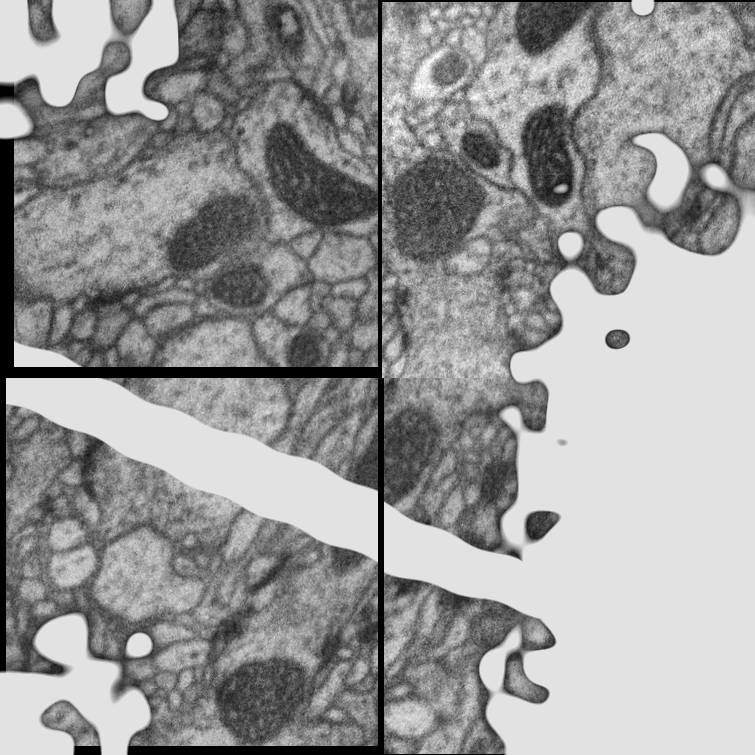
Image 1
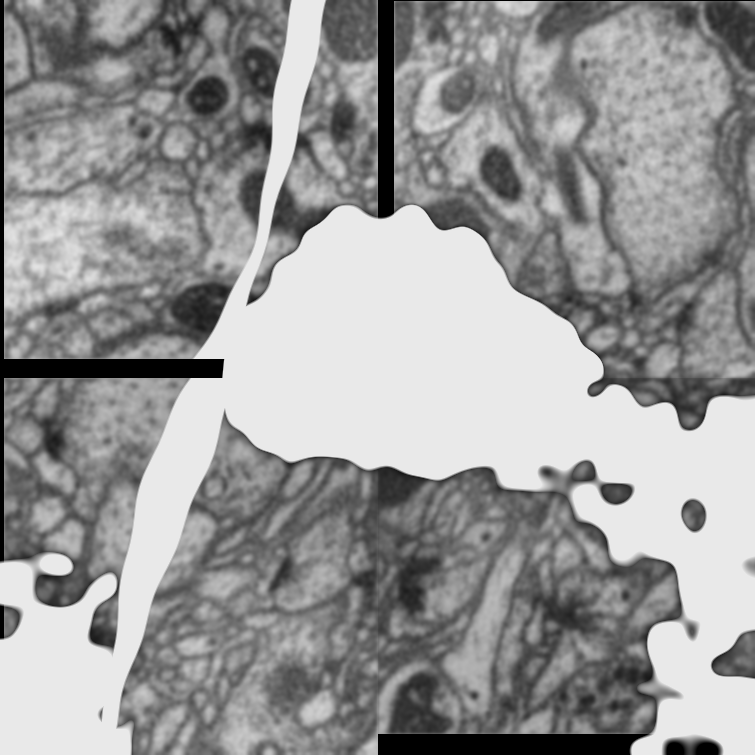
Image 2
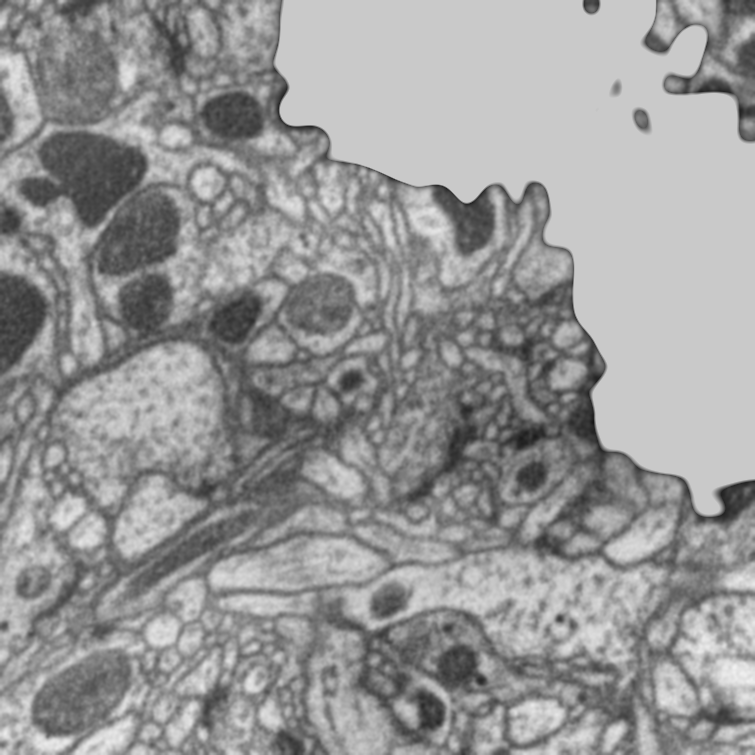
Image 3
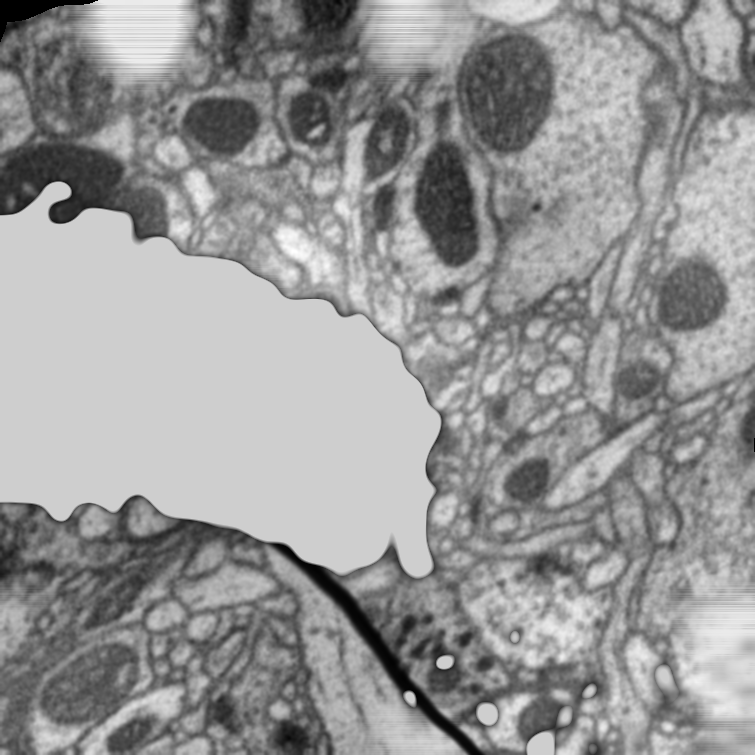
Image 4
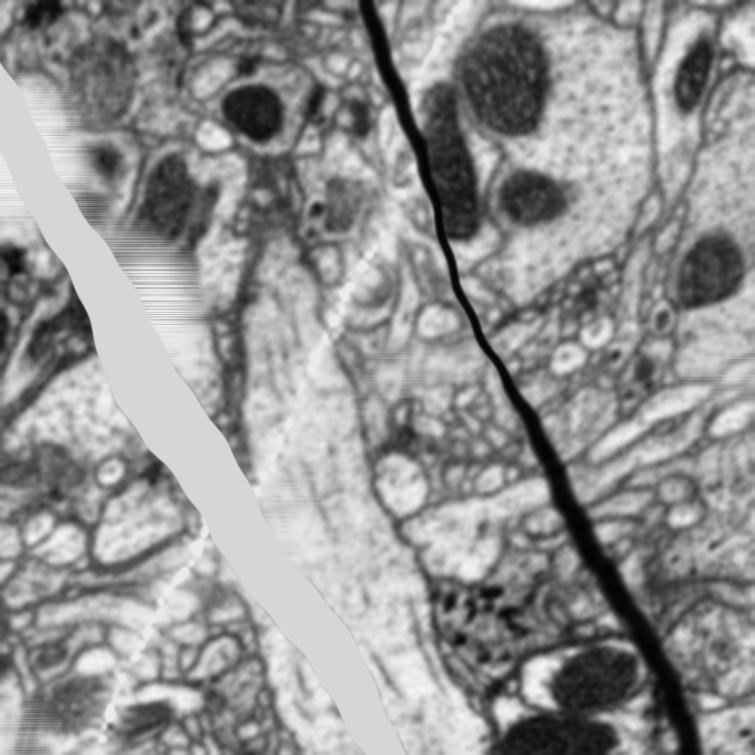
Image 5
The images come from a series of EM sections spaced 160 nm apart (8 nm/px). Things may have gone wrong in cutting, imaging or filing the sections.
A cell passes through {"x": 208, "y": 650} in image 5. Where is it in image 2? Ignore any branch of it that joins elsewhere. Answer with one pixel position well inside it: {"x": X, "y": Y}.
{"x": 164, "y": 729}

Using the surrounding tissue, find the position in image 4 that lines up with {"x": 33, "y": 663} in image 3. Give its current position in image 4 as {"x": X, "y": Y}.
{"x": 38, "y": 659}

